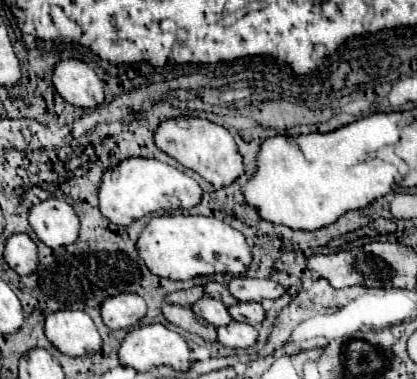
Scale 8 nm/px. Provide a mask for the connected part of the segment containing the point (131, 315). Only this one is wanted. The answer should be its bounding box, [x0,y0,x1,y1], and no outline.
[101,292,147,330]

